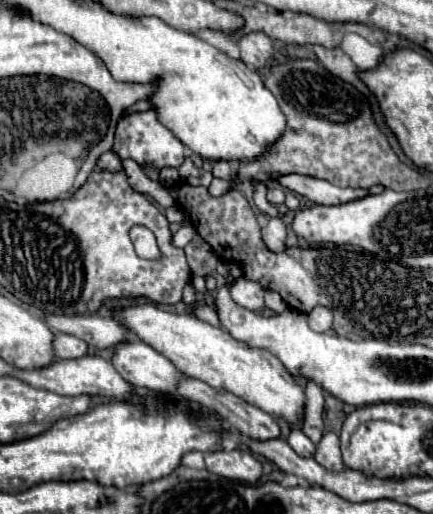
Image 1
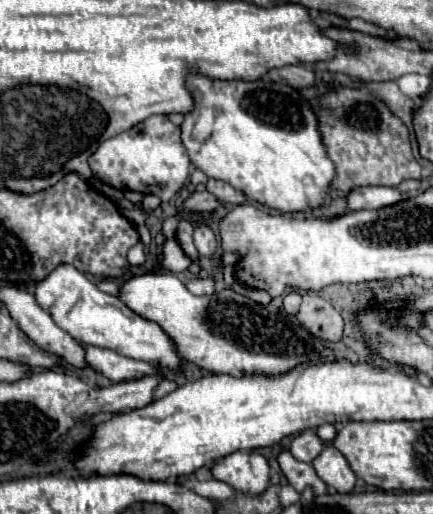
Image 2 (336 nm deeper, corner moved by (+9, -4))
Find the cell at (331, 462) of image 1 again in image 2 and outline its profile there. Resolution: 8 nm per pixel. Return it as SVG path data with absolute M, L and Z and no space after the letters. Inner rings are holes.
M328 444L320 452L312 466L328 486L334 486L338 492L352 492L356 484L356 474L350 470L346 458L332 444Z

